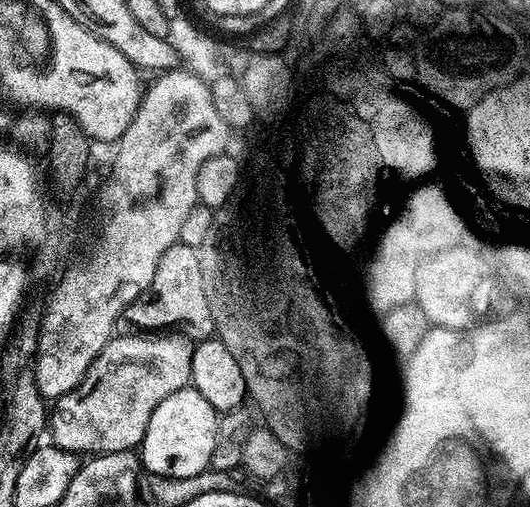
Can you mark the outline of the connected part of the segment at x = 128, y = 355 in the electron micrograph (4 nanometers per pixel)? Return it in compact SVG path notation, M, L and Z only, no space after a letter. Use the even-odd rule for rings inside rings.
M121 333L114 334L112 339L105 342L102 349L96 357L91 361L85 375L77 382L75 387L71 389L66 395L61 395L55 400L55 407L57 412L52 412L51 427L53 423L53 439L51 439L52 446L60 447L63 451L71 451L74 453L82 453L81 451L89 451L85 453L108 453L110 451L124 451L126 453L132 452L131 449L140 448L141 439L145 436L145 426L155 405L159 401L163 401L163 397L167 397L171 393L178 391L179 388L186 386L190 382L189 374L191 373L191 357L193 356L194 344L191 342L188 335L184 333L133 333L137 335L121 335Z

